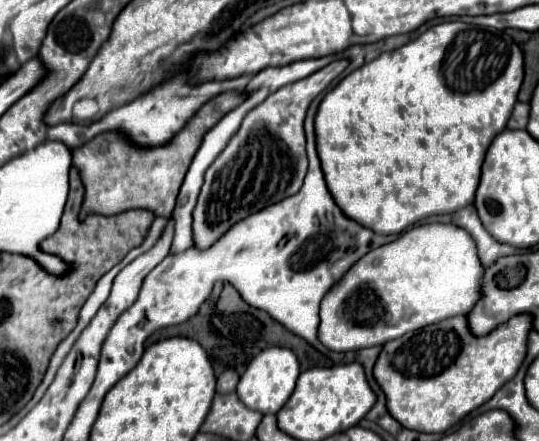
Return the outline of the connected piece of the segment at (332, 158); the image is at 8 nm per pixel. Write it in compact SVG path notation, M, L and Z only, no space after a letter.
M443 22L429 28L425 34L415 38L413 42L393 50L383 52L369 64L347 74L333 90L325 94L319 104L315 116L315 136L317 136L317 152L321 158L321 168L325 174L327 188L335 200L335 204L347 214L351 220L359 222L361 226L375 230L377 234L399 234L405 228L413 226L415 222L433 216L433 214L453 214L455 210L467 206L475 198L475 190L481 176L481 164L491 140L507 126L511 110L517 102L517 92L523 82L523 52L521 48L501 30L479 28L465 22Z

